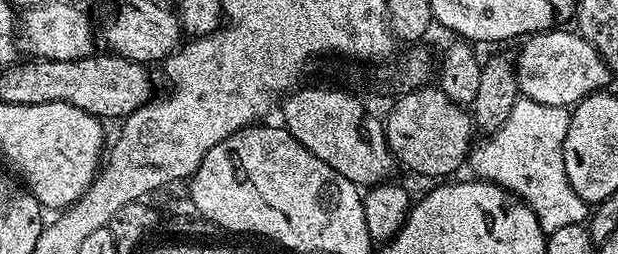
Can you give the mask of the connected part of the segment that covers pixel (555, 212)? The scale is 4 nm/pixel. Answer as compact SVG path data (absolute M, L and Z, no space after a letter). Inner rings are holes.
M518 96L516 102L513 105L513 110L510 111L509 118L506 119L504 123L491 134L486 141L482 142L480 146L473 148L471 152L468 153L466 158L467 168L473 169L475 176L482 181L492 181L496 185L502 186L504 189L511 189L512 194L516 197L521 197L521 199L527 203L530 207L530 211L534 211L534 215L538 219L538 223L542 227L542 231L545 235L553 233L554 231L559 231L562 227L570 227L571 225L583 225L588 221L590 216L590 206L588 202L583 201L576 191L570 187L570 181L566 179L566 169L564 167L564 140L566 139L566 131L568 130L568 118L570 116L569 110L565 107L550 107L546 103L534 103L534 99L529 97Z

